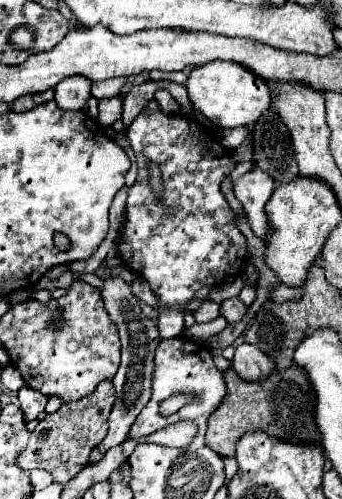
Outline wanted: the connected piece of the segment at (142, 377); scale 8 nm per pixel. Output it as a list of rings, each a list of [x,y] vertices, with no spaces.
[[[105,279],[103,283],[105,285],[101,289],[101,295],[103,295],[103,301],[105,301],[105,309],[119,329],[121,347],[123,347],[121,367],[119,367],[117,375],[113,377],[117,399],[115,399],[115,405],[113,405],[113,411],[111,411],[111,417],[109,417],[109,433],[107,433],[105,441],[99,445],[99,449],[105,453],[109,447],[115,447],[115,445],[119,445],[127,439],[127,433],[129,433],[133,421],[137,419],[141,409],[147,405],[147,401],[151,399],[153,359],[155,359],[157,345],[161,343],[161,337],[159,337],[157,325],[141,313],[139,301],[131,293],[129,283],[125,283],[123,279]]]

